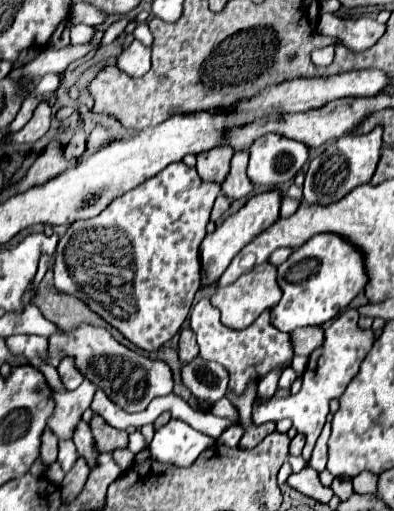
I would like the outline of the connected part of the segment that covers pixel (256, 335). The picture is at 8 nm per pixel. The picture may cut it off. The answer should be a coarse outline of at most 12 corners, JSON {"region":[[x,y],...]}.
{"region":[[209,300],[191,312],[205,360],[229,370],[241,394],[251,380],[293,360],[289,334],[269,310],[227,330]]}

